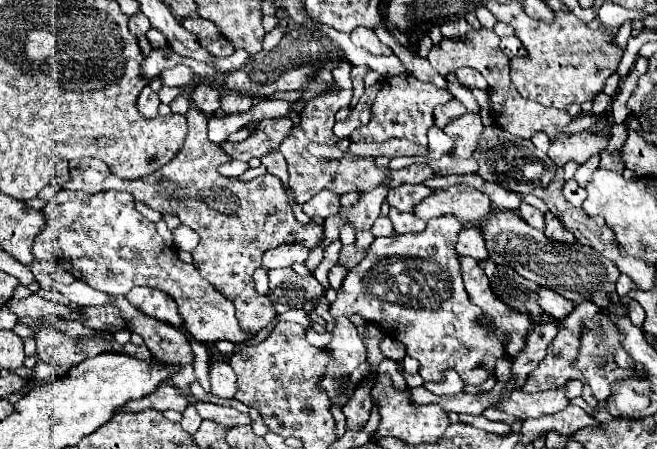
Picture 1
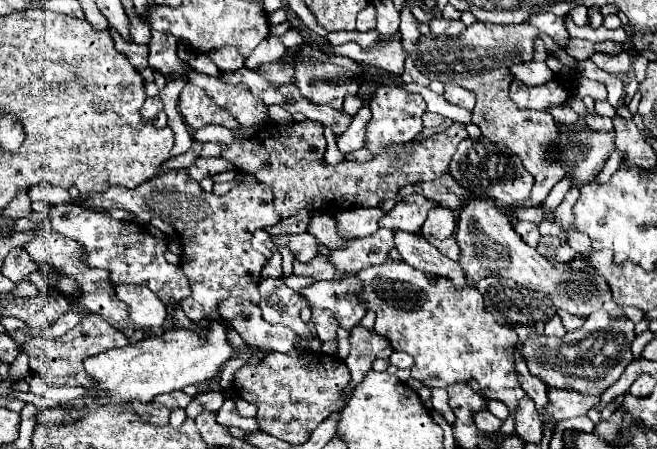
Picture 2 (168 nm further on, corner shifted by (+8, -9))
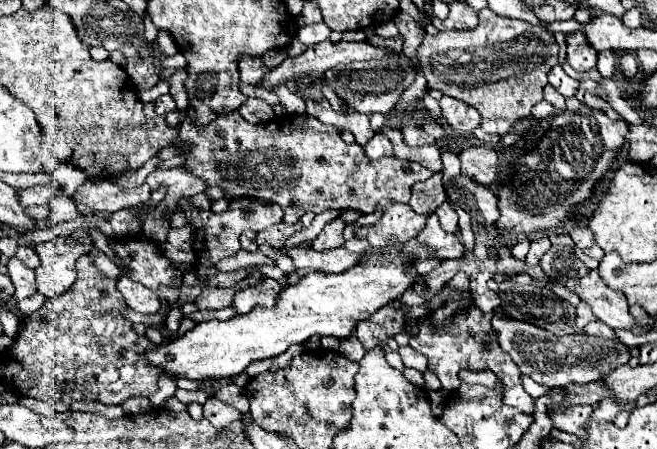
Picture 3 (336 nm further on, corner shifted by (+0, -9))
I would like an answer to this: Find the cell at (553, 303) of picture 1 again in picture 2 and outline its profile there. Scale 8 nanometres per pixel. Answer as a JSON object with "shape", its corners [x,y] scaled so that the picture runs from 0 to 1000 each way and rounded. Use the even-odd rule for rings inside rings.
{"shape":[[[848,693],[851,697],[851,706],[857,710],[857,724],[860,724],[860,733],[863,737],[872,737],[872,733],[881,733],[884,724],[887,724],[887,706],[881,706],[881,702],[866,702],[866,697],[860,697],[860,693]]]}

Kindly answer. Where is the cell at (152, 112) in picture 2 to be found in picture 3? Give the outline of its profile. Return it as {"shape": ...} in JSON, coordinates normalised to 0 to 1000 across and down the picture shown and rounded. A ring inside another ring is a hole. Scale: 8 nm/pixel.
{"shape":[[[248,212],[236,225],[236,252],[239,256],[251,256],[254,247],[263,247],[263,243],[269,243],[269,238],[266,238],[266,225],[260,212]]]}

